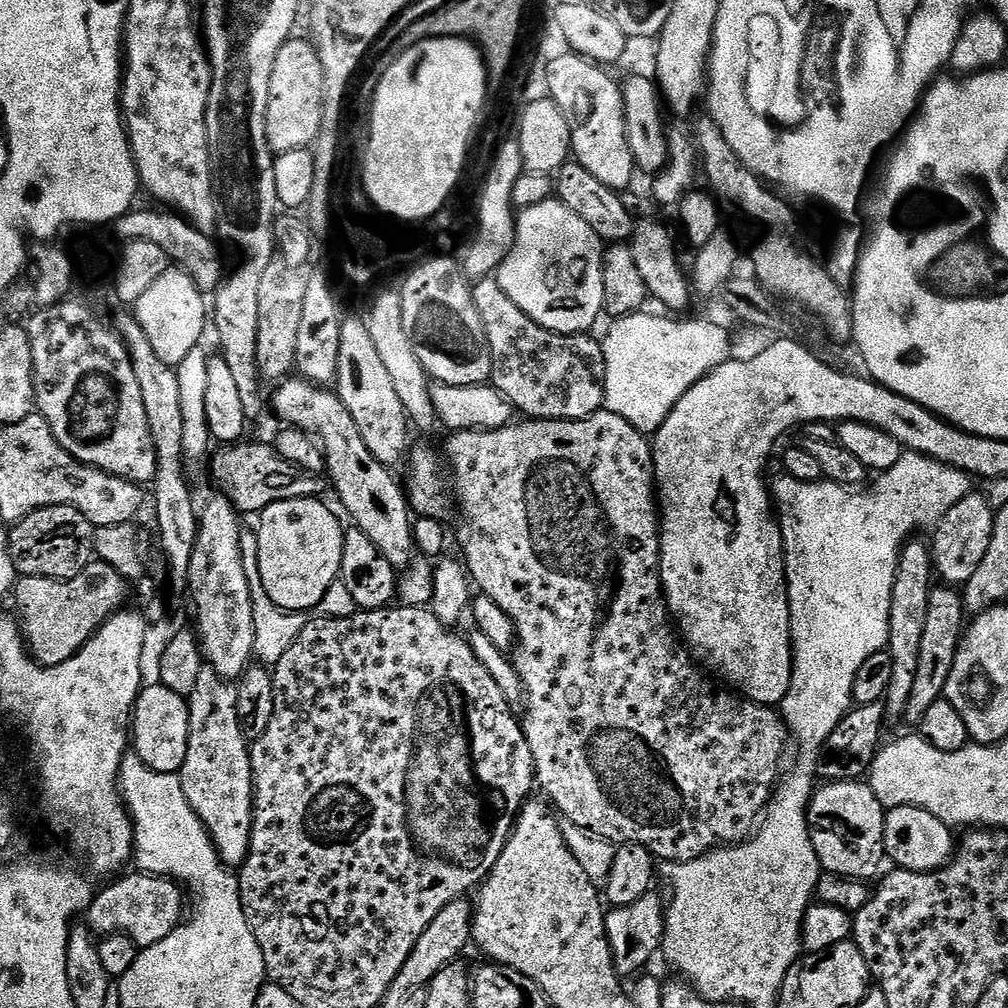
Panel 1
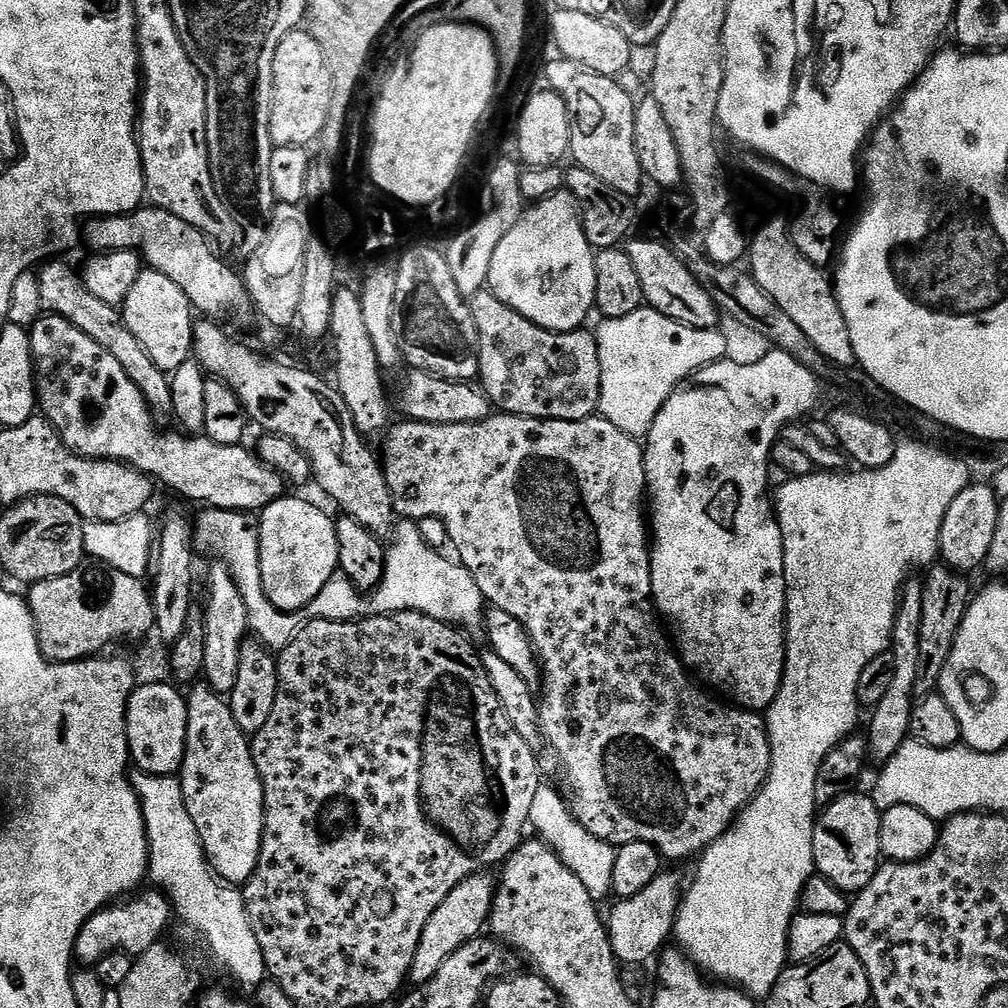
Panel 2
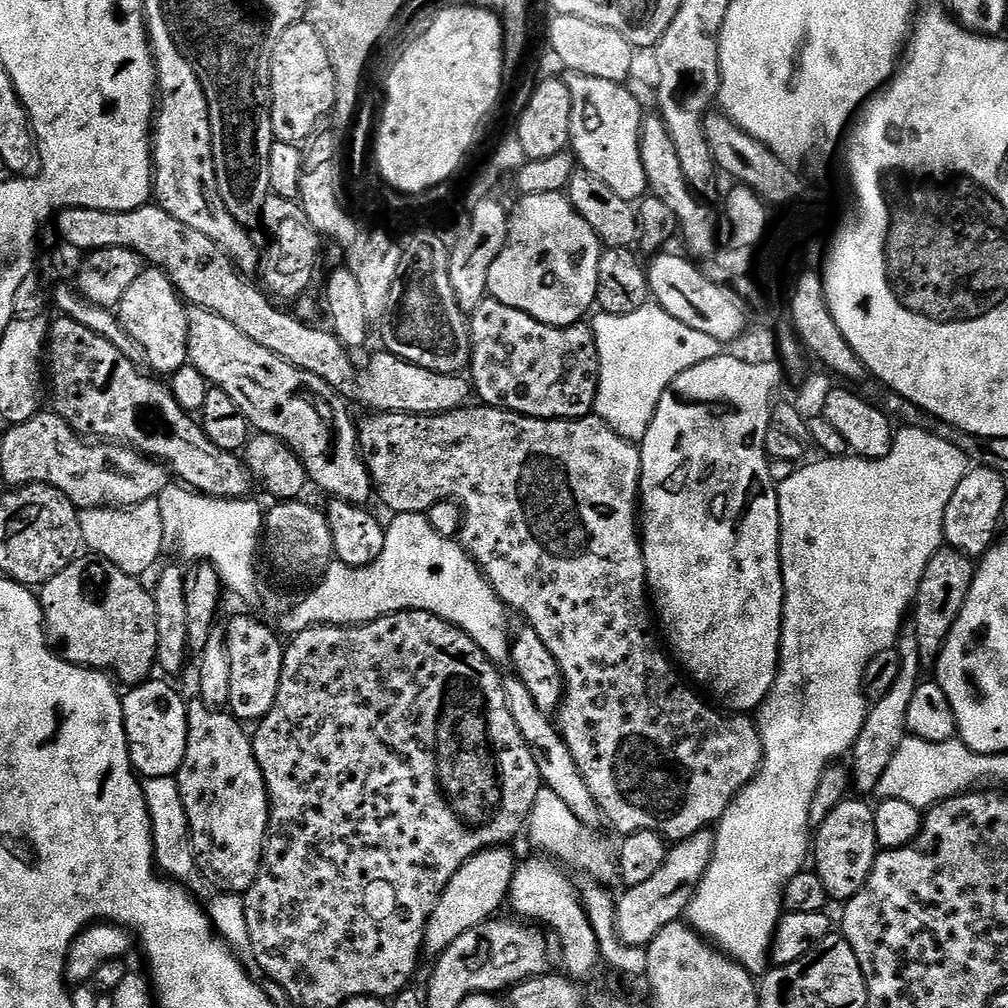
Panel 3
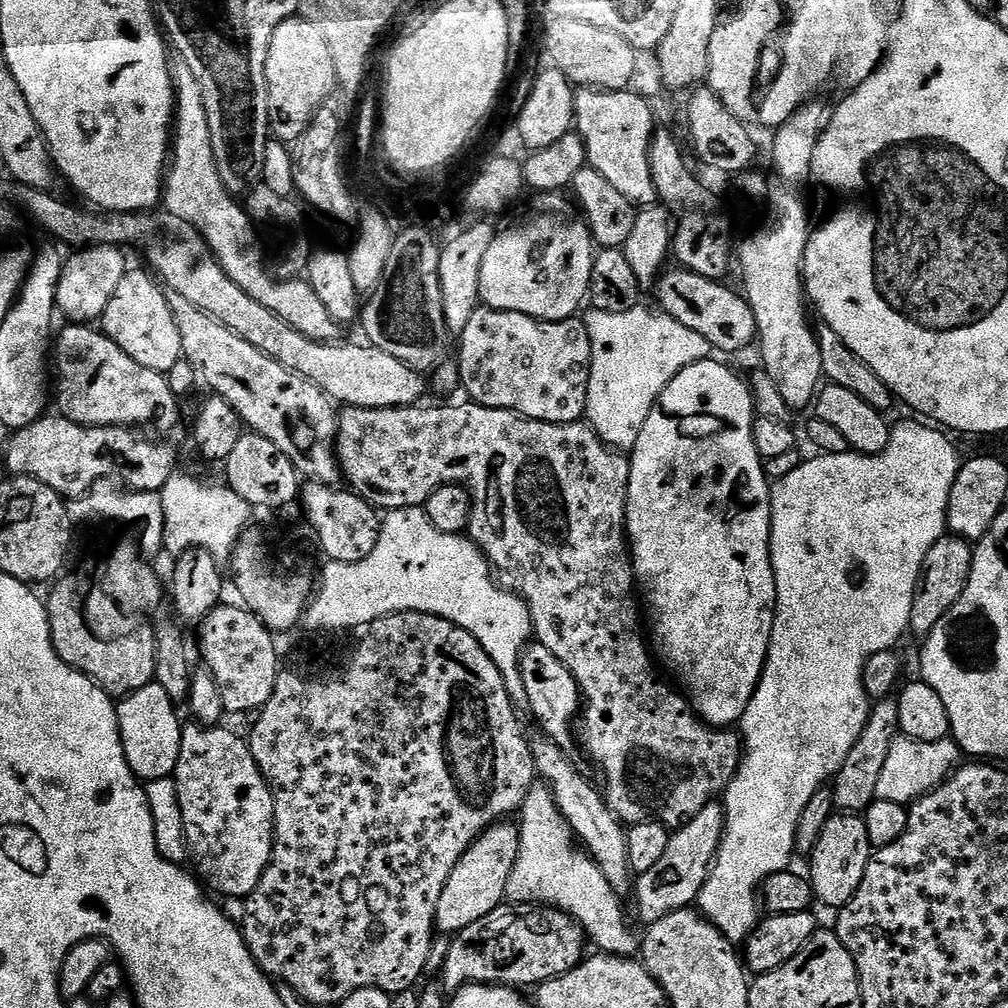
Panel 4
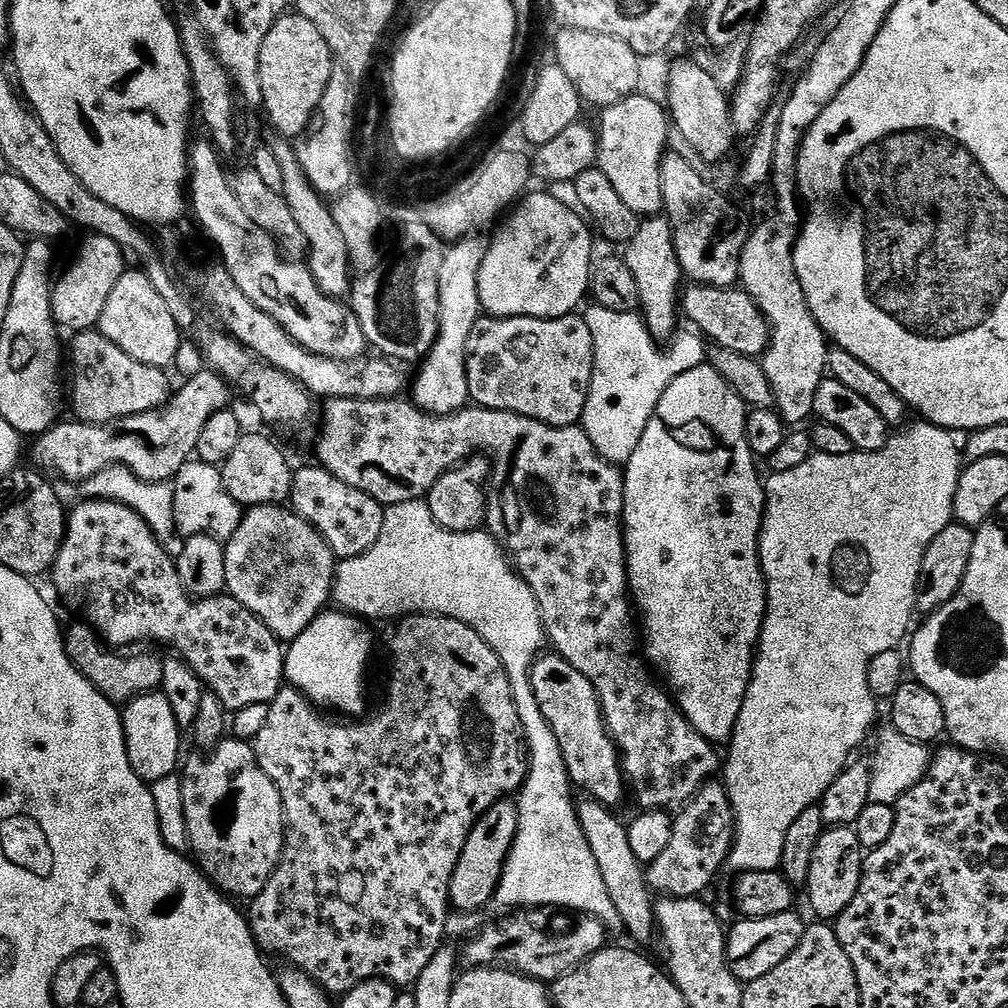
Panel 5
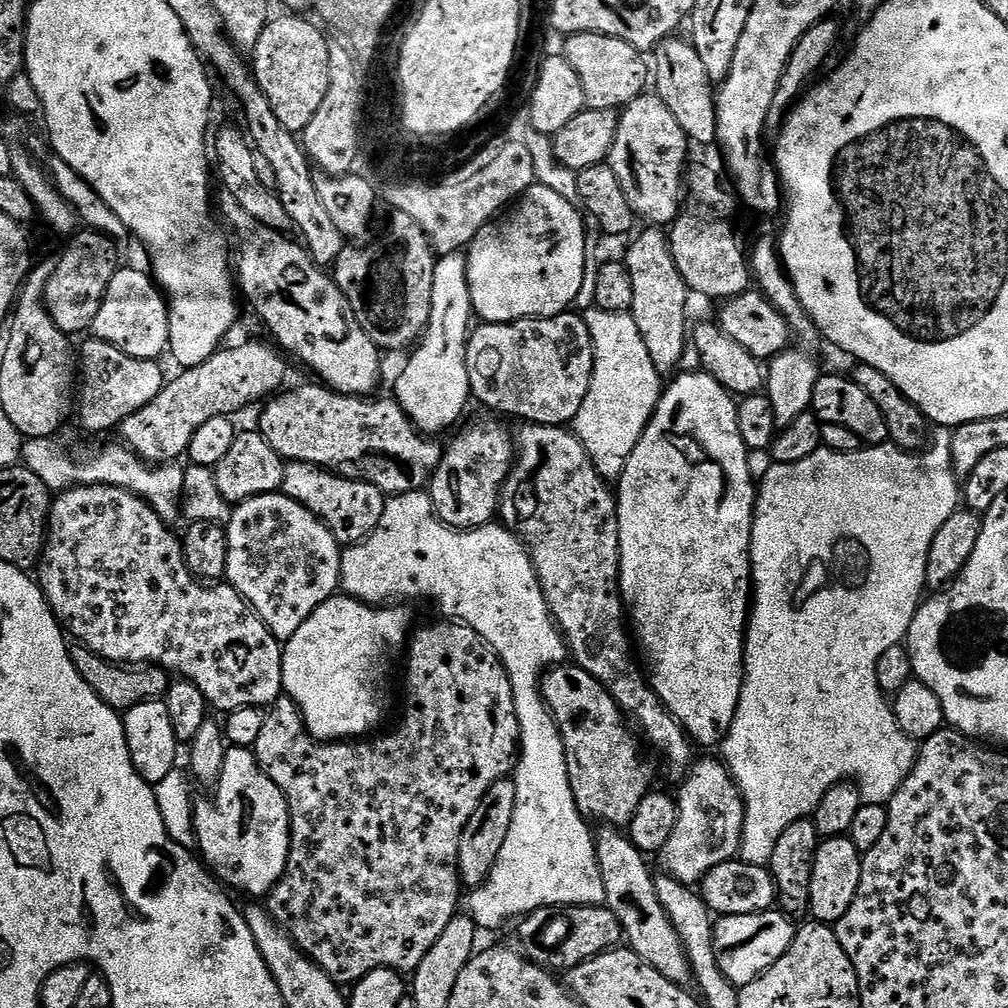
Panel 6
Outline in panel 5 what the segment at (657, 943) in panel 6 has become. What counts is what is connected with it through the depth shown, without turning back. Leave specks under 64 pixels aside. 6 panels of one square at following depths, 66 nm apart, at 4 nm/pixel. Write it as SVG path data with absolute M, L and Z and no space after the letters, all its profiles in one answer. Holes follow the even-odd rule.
M591 798L581 799L576 805L582 834L586 834L590 854L594 854L594 862L598 862L598 871L602 873L602 882L606 882L606 890L610 890L610 902L614 902L614 910L618 910L623 931L628 931L638 943L648 944L658 932L653 908L654 893L648 886L645 865L634 858L625 821L620 821L612 812L615 811L609 805L599 804Z

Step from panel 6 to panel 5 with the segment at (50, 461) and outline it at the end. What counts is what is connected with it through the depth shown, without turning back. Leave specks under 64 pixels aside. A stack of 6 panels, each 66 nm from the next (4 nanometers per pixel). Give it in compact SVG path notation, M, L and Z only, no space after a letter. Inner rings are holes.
M111 464L101 472L89 477L88 480L73 482L63 478L57 479L54 484L58 498L64 501L65 505L71 506L81 500L113 500L119 504L130 506L150 526L150 530L160 539L165 546L172 546L177 543L178 533L176 530L176 519L174 518L174 490L167 480L162 482L150 482L138 478L126 466Z

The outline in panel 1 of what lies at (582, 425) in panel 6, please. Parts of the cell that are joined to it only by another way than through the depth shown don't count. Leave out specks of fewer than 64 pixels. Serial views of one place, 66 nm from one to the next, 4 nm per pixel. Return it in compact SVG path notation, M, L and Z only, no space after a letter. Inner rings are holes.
M641 310L632 316L613 319L608 333L602 336L606 362L604 408L618 414L618 418L626 418L630 426L645 434L655 434L660 429L662 422L666 422L670 410L678 406L678 398L682 398L686 390L693 388L706 374L732 359L733 337L729 330L714 325L706 318L684 320L688 318L676 319L668 314L660 315L664 316L651 316L648 310Z

